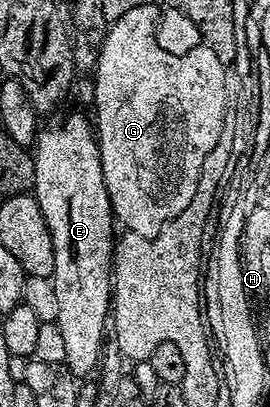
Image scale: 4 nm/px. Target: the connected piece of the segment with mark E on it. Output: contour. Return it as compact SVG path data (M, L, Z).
M68 113L57 125L41 128L34 142L36 158L36 187L34 196L38 207L42 207L42 215L46 219L46 227L50 231L50 239L54 243L54 271L51 279L54 283L54 296L58 298L58 315L55 321L62 327L66 359L64 364L77 378L84 379L96 369L99 349L103 343L103 327L110 320L110 306L114 292L114 270L112 254L114 252L114 236L112 237L112 204L106 191L106 183L102 175L100 162L100 145L94 136L94 125L80 113Z

